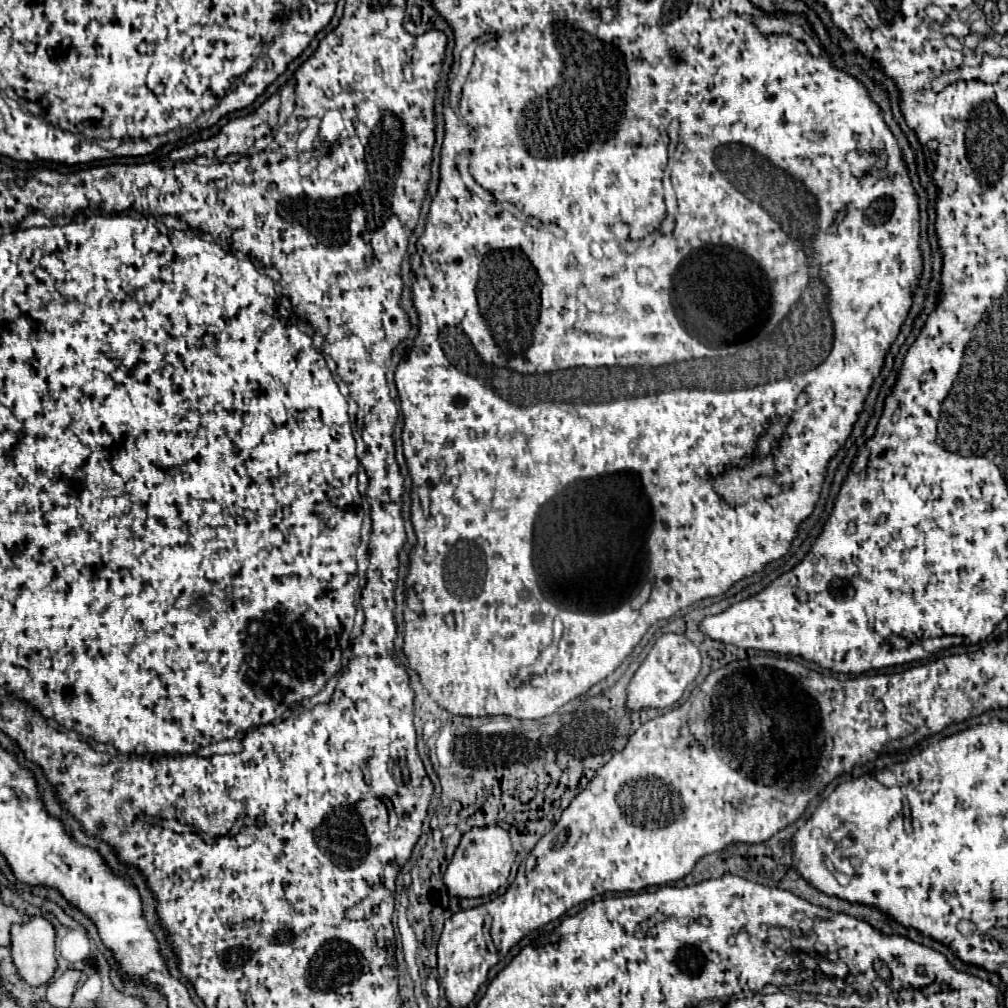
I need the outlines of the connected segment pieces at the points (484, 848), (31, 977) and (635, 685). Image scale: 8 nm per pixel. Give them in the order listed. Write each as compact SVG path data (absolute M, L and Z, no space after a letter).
M488 826L488 828L472 828L468 830L460 846L456 848L448 870L444 874L444 884L450 896L456 898L480 898L494 894L500 886L506 884L510 866L514 862L514 850L510 844L510 836L500 826Z
M44 916L12 926L12 960L30 986L48 984L56 972L56 930Z
M682 634L660 636L646 658L648 658L648 666L652 666L652 670L666 670L666 674L652 674L652 670L648 670L648 666L644 666L644 662L640 664L640 668L636 670L636 674L632 676L632 680L626 688L626 692L628 692L626 708L634 710L634 712L640 712L644 708L666 708L666 706L676 704L682 698L684 690L700 674L702 656L700 656L698 648Z

